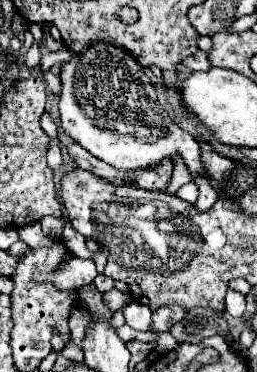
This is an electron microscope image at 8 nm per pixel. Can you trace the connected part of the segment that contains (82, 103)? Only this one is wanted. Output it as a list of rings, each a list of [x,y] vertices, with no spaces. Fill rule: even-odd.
[[[107,42],[91,44],[81,54],[73,52],[59,76],[63,80],[59,98],[61,128],[99,160],[117,170],[133,170],[139,166],[155,166],[163,158],[181,154],[191,174],[207,174],[197,140],[173,122],[167,106],[159,102],[145,68],[127,50],[119,50]]]

